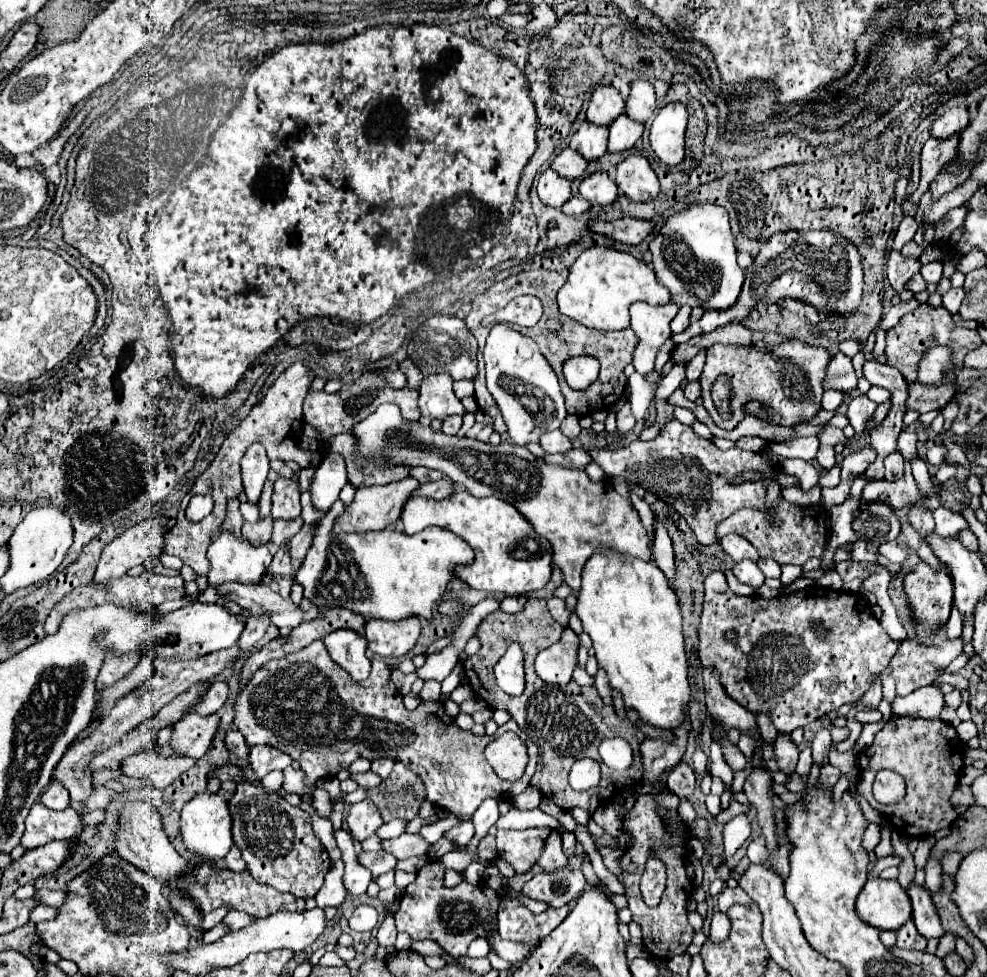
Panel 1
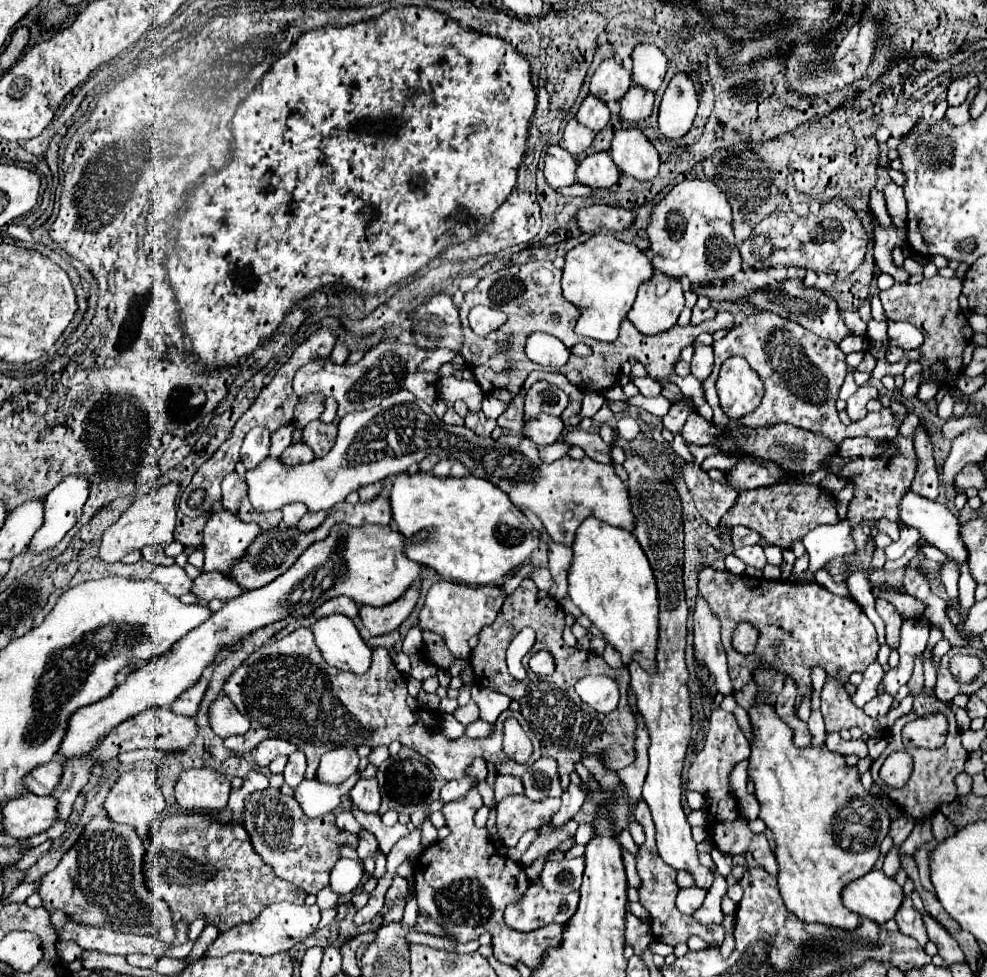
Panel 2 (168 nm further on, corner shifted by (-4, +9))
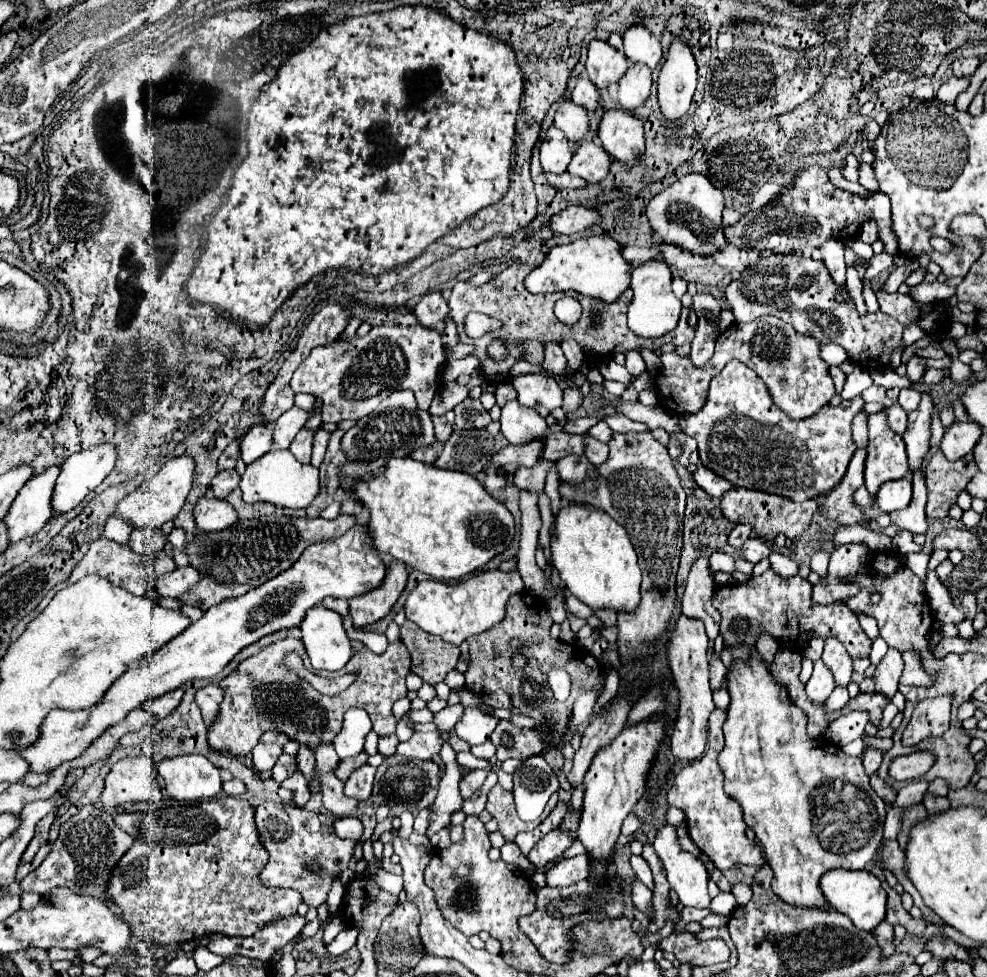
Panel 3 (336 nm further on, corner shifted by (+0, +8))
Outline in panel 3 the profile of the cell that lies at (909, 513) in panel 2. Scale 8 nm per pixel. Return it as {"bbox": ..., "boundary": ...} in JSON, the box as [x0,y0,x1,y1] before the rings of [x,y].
{"bbox":[876,478,912,514],"boundary":[[[910,478],[884,482],[876,492],[876,504],[880,506],[882,512],[888,512],[888,514],[894,510],[906,508],[910,504],[910,498],[912,498]]]}

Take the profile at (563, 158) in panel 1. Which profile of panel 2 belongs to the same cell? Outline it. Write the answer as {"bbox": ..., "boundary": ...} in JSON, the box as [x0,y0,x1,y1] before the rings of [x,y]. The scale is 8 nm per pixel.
{"bbox":[560,119,596,157],"boundary":[[[570,119],[566,129],[564,129],[564,135],[560,139],[560,147],[576,157],[576,155],[584,153],[592,145],[594,135],[596,133],[588,131],[586,127],[580,127],[580,123],[576,119]]]}

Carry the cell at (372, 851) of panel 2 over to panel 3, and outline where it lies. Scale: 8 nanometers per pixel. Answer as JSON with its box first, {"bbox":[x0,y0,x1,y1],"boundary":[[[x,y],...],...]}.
{"bbox":[334,816,362,840],"boundary":[[[348,816],[348,818],[338,818],[334,822],[334,830],[340,838],[350,838],[350,840],[358,840],[362,836],[362,822],[354,816]]]}

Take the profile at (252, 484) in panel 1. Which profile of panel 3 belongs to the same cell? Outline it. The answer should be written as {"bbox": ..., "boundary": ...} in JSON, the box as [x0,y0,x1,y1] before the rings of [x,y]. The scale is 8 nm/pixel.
{"bbox":[242,424,272,464],"boundary":[[[258,424],[258,426],[252,426],[244,440],[242,440],[242,460],[246,464],[258,460],[260,456],[264,456],[266,452],[270,452],[270,446],[272,446],[272,430],[270,426],[266,424]]]}

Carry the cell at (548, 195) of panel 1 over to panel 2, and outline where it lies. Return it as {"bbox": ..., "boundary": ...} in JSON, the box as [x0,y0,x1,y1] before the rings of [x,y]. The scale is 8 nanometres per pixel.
{"bbox":[544,145,576,189],"boundary":[[[550,145],[544,155],[544,177],[552,189],[562,189],[576,183],[576,159],[560,145]]]}

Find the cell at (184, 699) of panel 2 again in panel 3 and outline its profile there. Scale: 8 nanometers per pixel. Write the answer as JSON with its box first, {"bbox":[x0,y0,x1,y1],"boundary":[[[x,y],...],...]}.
{"bbox":[142,688,184,718],"boundary":[[[176,688],[176,690],[172,690],[172,692],[166,692],[166,694],[162,694],[162,696],[154,698],[154,700],[142,702],[142,710],[150,712],[150,714],[156,716],[156,718],[164,718],[164,716],[172,714],[172,710],[180,704],[182,694],[184,694],[182,688]]]}

